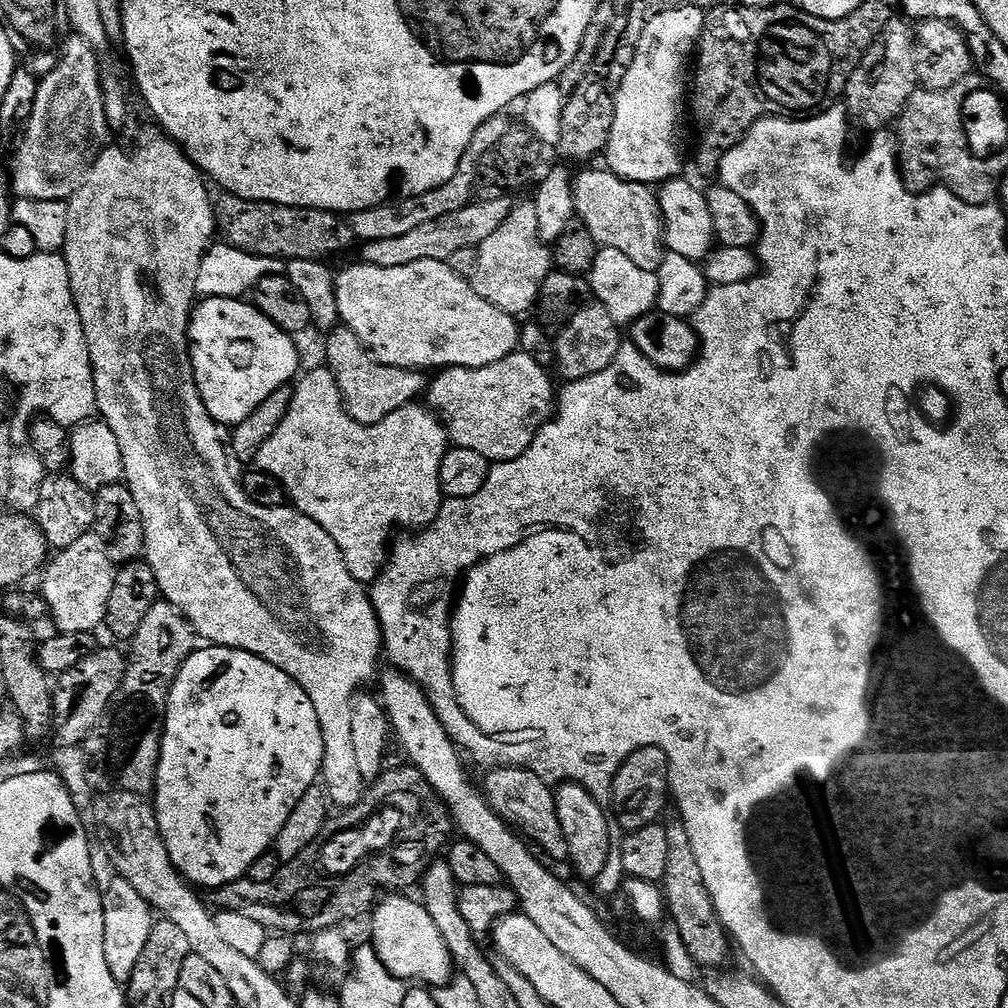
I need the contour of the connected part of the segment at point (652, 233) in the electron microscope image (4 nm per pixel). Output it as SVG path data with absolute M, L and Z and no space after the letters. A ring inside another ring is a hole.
M601 170L601 172L584 172L581 176L577 175L572 185L572 193L579 223L584 224L586 230L590 230L590 234L600 248L613 248L626 254L626 258L630 258L634 266L642 266L642 270L650 270L654 273L660 271L660 263L666 255L666 245L662 235L662 217L658 196L649 185L635 184L614 175L613 172Z

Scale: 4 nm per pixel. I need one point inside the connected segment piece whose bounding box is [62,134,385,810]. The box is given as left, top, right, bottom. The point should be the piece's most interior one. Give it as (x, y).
(270, 581)

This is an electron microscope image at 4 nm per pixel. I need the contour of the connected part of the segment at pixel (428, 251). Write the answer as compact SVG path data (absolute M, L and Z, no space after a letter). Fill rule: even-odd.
M507 196L494 201L478 200L469 203L464 209L455 210L452 214L446 214L434 222L426 222L422 226L417 226L416 229L408 231L407 234L398 234L398 238L367 241L361 247L364 249L361 250L359 259L363 263L373 264L374 266L410 266L410 262L422 262L423 260L442 260L447 262L450 254L456 253L457 250L479 249L480 244L486 242L486 238L490 238L490 234L494 234L494 230L498 230L498 226L502 226L502 222L506 222L506 218L512 212L513 207L513 201Z

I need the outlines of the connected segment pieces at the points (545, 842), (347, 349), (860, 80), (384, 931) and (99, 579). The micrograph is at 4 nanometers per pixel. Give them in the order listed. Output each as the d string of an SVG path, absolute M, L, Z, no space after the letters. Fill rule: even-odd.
M494 768L487 775L484 784L482 783L482 791L492 809L517 832L527 837L549 861L567 861L566 834L562 830L562 822L559 821L556 809L556 793L550 787L549 781L538 778L538 774L525 768Z
M337 326L327 333L327 340L328 363L326 367L332 371L338 382L345 410L358 423L382 422L382 418L394 414L394 410L405 408L406 405L425 395L430 380L423 371L379 364L365 348L358 334L354 334L354 330Z
M894 18L868 47L854 74L850 74L842 104L849 117L872 134L887 129L887 124L895 125L904 112L906 102L917 90L914 28L907 19Z
M385 895L372 909L372 949L378 954L378 958L382 958L382 966L386 966L386 970L390 970L390 974L394 974L399 980L419 982L424 986L443 986L454 978L452 951L423 903L419 899L411 900L410 896Z
M95 530L87 532L74 546L59 549L43 569L42 595L47 615L56 623L56 632L96 632L106 618L110 590L114 590L117 569L106 558L106 546Z

